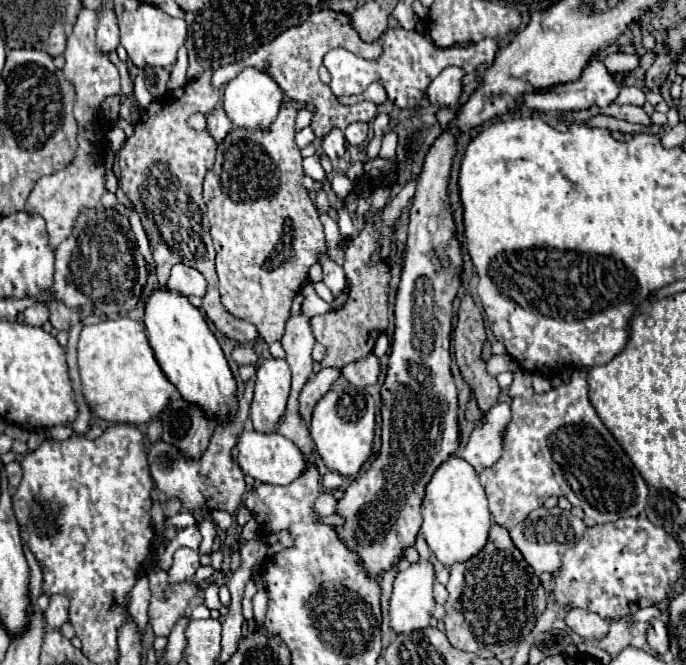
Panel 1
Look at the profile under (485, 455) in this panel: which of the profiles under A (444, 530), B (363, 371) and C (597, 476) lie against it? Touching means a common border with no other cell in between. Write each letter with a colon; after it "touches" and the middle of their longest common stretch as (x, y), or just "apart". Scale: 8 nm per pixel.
A: touches (468, 463)
B: apart
C: touches (501, 437)

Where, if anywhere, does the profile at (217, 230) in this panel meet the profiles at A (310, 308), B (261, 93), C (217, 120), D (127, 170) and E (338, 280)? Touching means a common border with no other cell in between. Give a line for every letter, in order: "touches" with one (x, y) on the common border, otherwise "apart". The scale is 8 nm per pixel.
A: touches (301, 284)
B: touches (267, 126)
C: touches (226, 135)
D: touches (215, 254)
E: touches (318, 253)

